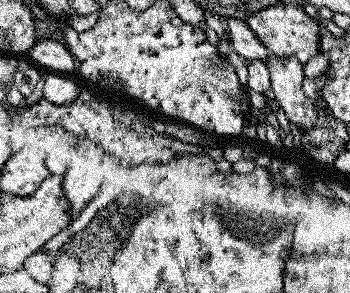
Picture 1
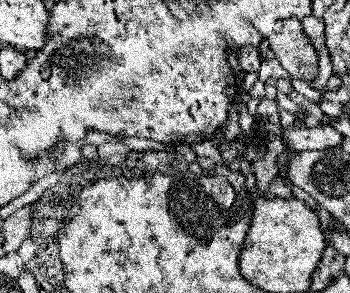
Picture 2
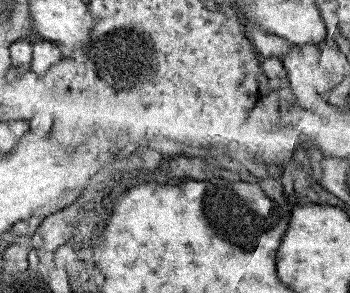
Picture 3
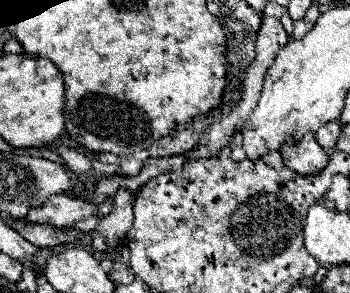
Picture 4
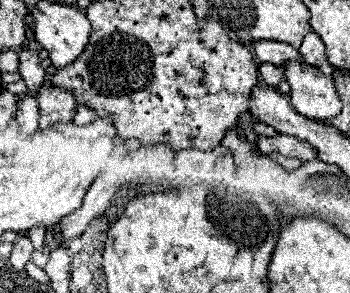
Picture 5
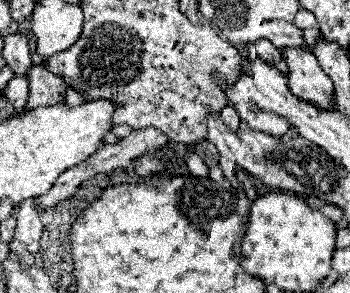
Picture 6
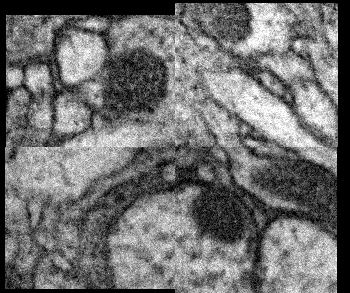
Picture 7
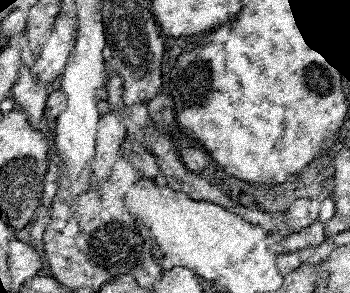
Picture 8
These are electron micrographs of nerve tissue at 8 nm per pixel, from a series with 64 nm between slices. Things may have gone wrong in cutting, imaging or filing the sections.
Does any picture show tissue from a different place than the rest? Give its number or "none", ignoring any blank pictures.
none

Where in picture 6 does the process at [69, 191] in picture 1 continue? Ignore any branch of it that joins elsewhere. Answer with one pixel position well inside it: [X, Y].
[46, 89]

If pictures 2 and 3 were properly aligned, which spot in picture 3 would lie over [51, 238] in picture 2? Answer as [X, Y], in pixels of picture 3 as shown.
[84, 243]

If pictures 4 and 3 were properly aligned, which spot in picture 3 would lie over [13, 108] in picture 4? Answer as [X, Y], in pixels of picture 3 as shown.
[333, 248]

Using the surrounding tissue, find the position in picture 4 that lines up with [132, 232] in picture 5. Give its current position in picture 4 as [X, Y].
[203, 70]

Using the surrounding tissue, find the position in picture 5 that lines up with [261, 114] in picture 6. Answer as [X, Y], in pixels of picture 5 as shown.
[272, 138]

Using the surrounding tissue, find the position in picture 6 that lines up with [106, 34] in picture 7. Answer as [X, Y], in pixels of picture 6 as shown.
[84, 6]

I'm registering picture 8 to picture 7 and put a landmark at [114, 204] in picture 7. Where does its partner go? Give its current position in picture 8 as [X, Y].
[249, 194]

